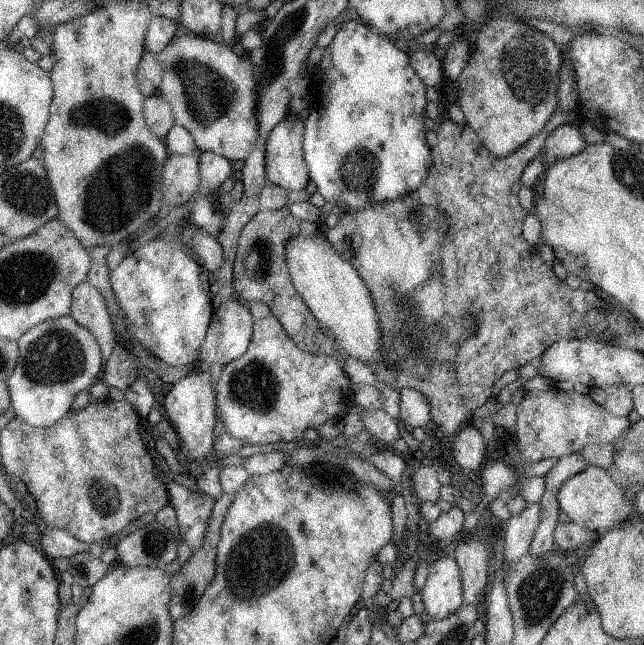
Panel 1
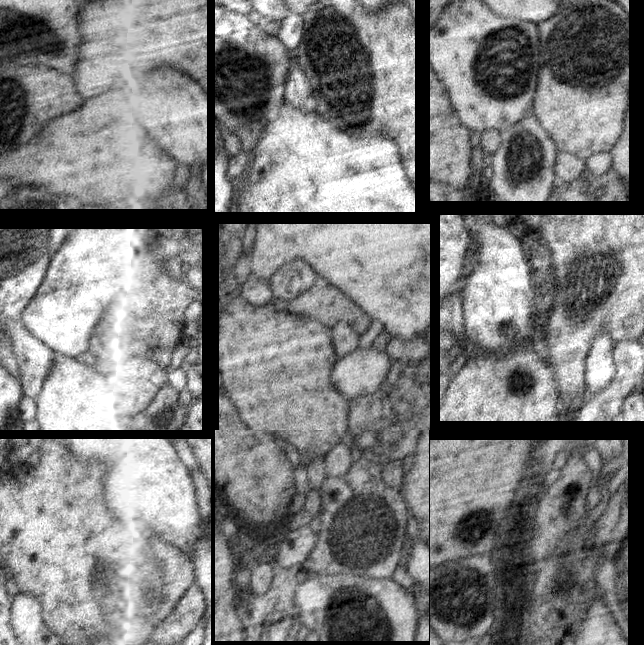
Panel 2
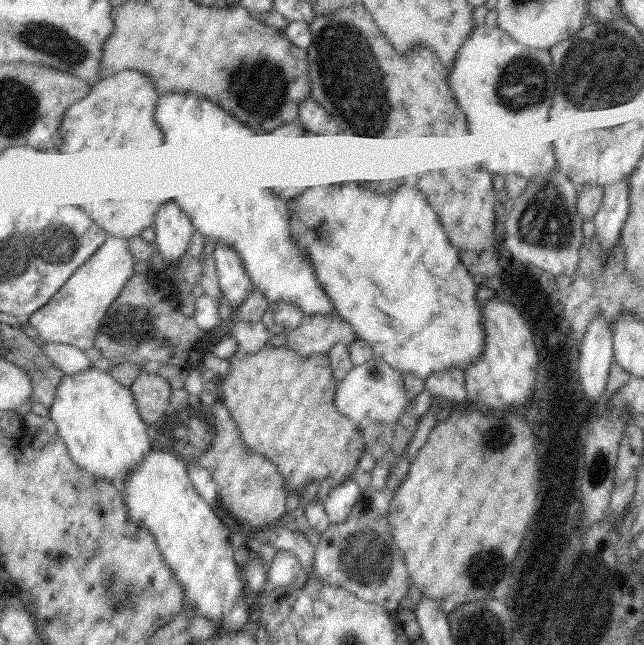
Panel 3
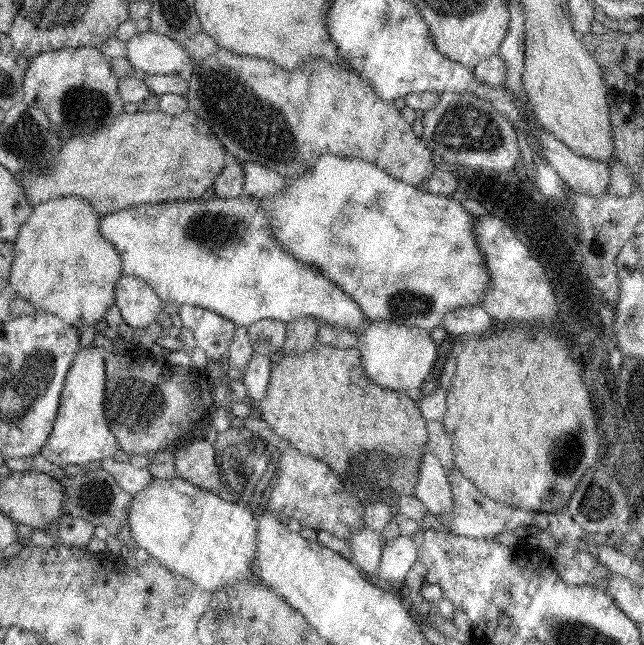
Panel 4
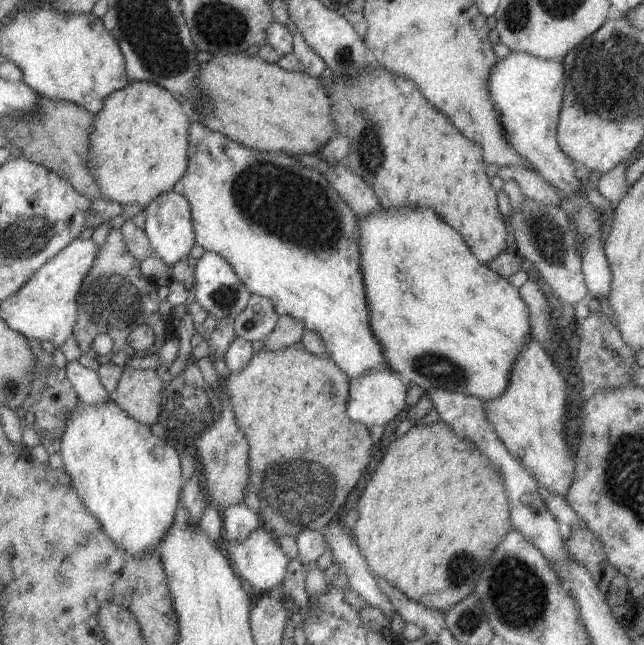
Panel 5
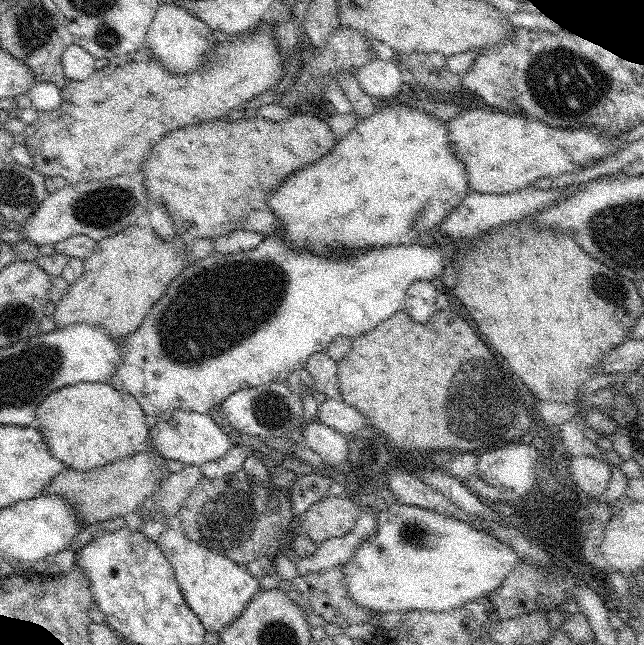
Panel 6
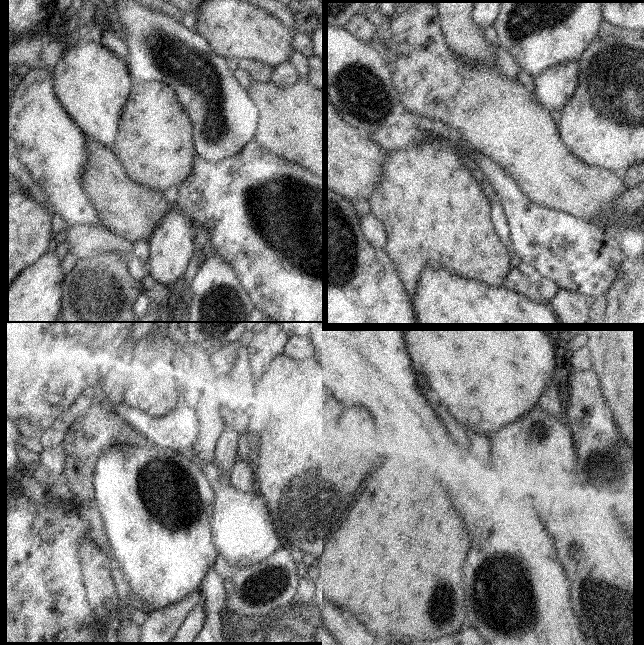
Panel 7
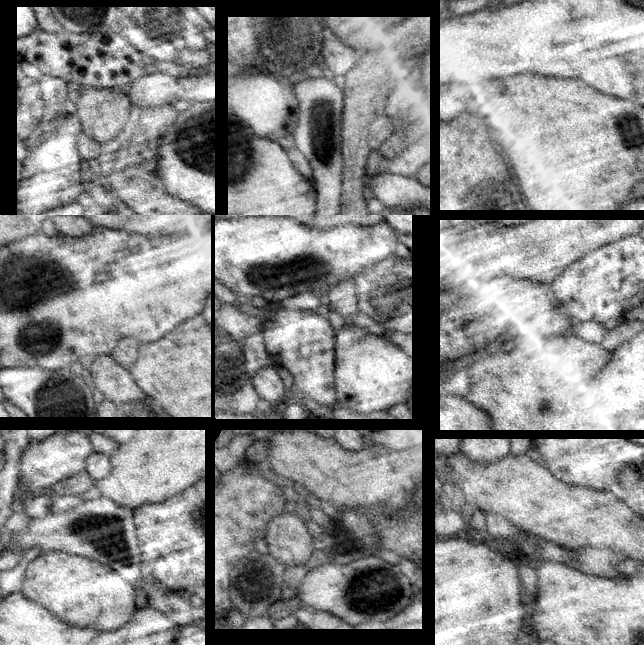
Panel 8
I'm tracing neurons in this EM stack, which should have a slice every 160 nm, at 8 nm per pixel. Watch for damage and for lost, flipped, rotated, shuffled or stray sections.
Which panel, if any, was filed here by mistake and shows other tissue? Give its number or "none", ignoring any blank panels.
1

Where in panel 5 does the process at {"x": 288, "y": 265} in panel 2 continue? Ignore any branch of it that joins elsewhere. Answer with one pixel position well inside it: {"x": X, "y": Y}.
{"x": 256, "y": 322}

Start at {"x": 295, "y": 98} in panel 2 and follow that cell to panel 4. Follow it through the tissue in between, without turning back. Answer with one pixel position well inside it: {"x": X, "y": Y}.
{"x": 260, "y": 181}

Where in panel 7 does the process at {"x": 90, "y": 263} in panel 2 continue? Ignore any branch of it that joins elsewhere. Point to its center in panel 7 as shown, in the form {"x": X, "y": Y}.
{"x": 25, "y": 316}

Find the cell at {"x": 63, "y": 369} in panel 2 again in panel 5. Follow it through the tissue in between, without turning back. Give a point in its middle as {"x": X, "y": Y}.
{"x": 129, "y": 479}

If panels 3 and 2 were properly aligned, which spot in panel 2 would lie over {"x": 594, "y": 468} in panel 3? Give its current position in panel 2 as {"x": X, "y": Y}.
{"x": 599, "y": 416}

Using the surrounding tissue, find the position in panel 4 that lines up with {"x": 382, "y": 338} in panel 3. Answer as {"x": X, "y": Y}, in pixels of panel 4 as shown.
{"x": 368, "y": 290}

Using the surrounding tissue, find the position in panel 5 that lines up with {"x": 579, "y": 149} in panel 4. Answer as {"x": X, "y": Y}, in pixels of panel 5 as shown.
{"x": 631, "y": 295}

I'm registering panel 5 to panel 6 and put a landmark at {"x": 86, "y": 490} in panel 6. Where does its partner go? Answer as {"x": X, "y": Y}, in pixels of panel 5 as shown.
{"x": 85, "y": 156}

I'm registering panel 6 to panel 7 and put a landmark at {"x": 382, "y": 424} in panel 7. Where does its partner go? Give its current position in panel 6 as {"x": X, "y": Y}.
{"x": 435, "y": 277}

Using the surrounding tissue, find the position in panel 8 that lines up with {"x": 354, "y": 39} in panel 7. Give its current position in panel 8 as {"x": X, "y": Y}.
{"x": 305, "y": 573}

